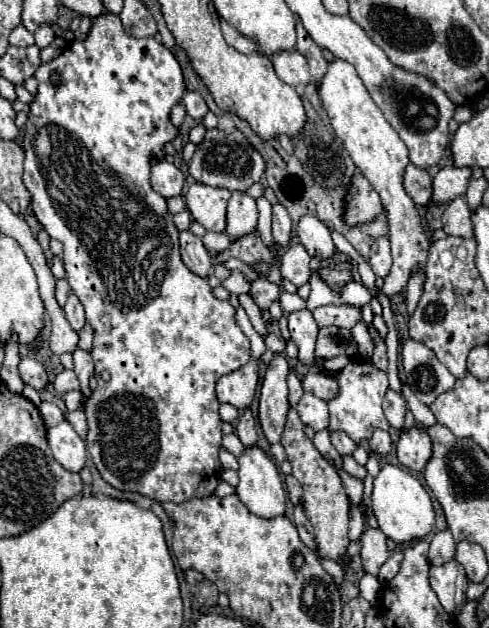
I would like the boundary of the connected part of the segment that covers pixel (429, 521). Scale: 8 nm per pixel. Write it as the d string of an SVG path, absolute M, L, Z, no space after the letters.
M383 465L379 475L375 477L373 511L379 521L379 529L395 543L409 543L415 539L423 539L431 533L435 525L435 509L431 503L431 495L417 477L413 477L407 469L395 465Z

